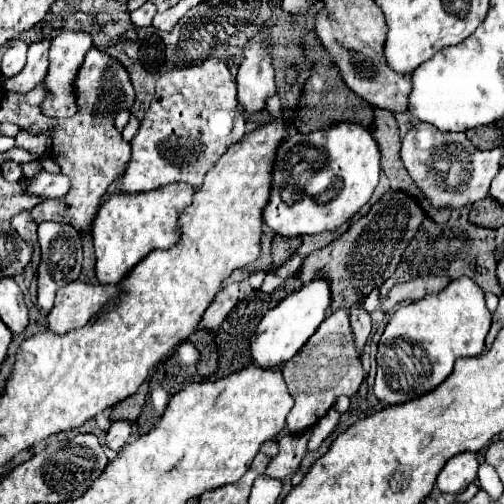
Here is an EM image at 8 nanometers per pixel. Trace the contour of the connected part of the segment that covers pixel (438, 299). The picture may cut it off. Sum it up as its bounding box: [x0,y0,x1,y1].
[375,277,491,405]

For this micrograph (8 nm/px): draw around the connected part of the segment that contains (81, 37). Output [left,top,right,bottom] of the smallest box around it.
[41,31,91,117]

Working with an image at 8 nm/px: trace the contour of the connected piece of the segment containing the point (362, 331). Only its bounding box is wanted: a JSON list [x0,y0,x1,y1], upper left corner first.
[351,303,371,355]

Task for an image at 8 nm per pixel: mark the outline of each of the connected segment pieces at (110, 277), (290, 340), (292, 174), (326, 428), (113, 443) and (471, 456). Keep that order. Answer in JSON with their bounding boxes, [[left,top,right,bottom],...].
[[93,183,193,285],[251,279,331,369],[263,123,381,237],[307,411,339,451],[105,423,133,451],[437,453,477,493]]

